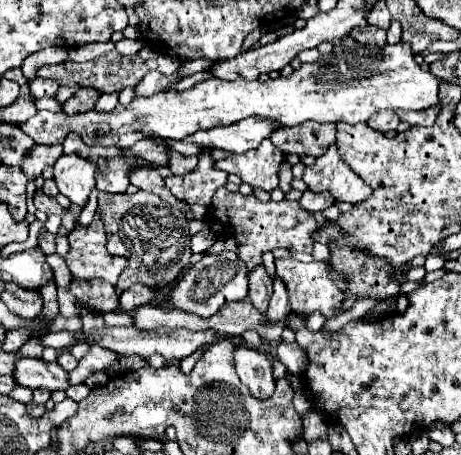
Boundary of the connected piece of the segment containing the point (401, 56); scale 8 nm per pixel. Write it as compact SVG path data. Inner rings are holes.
M349 36L339 46L333 46L329 56L321 56L313 64L301 64L291 76L269 78L265 82L221 80L209 78L183 92L161 92L149 98L133 98L129 106L117 104L111 112L89 110L79 116L63 116L53 112L37 112L31 120L19 124L35 144L63 144L69 132L77 132L87 146L117 146L129 148L147 134L157 134L165 140L183 140L191 132L235 124L243 118L261 116L279 120L285 126L299 126L307 120L327 122L367 122L375 112L387 110L423 110L439 104L439 86L443 80L423 70L415 62L411 44L397 42L385 48L367 48L355 44Z

